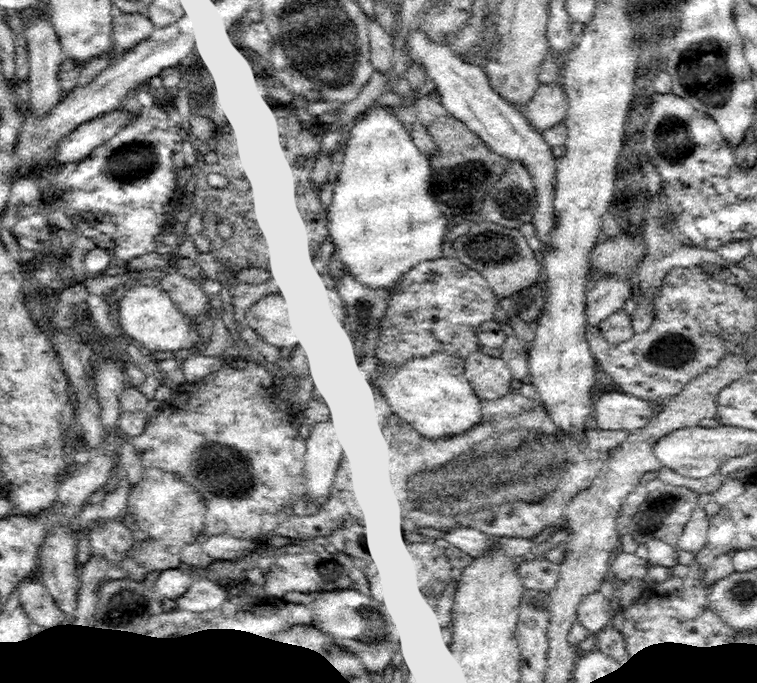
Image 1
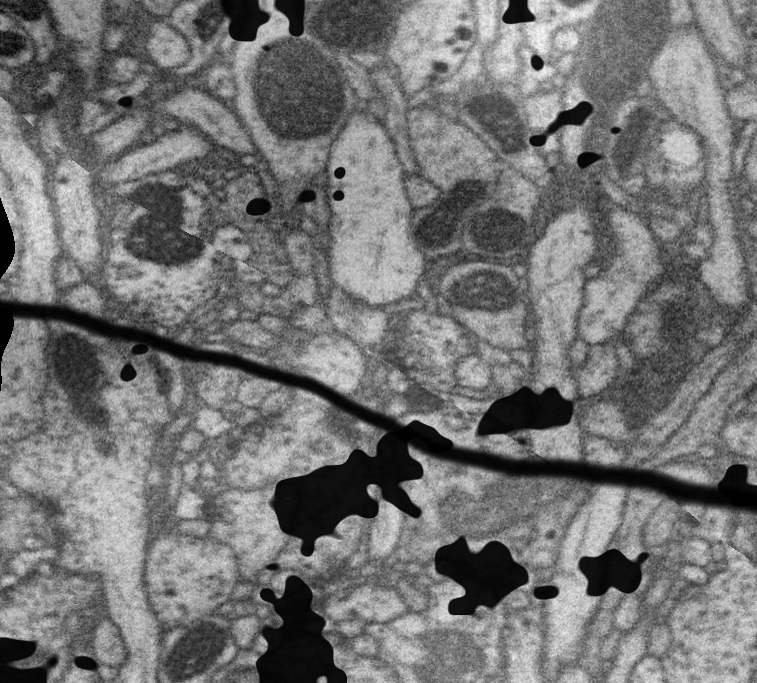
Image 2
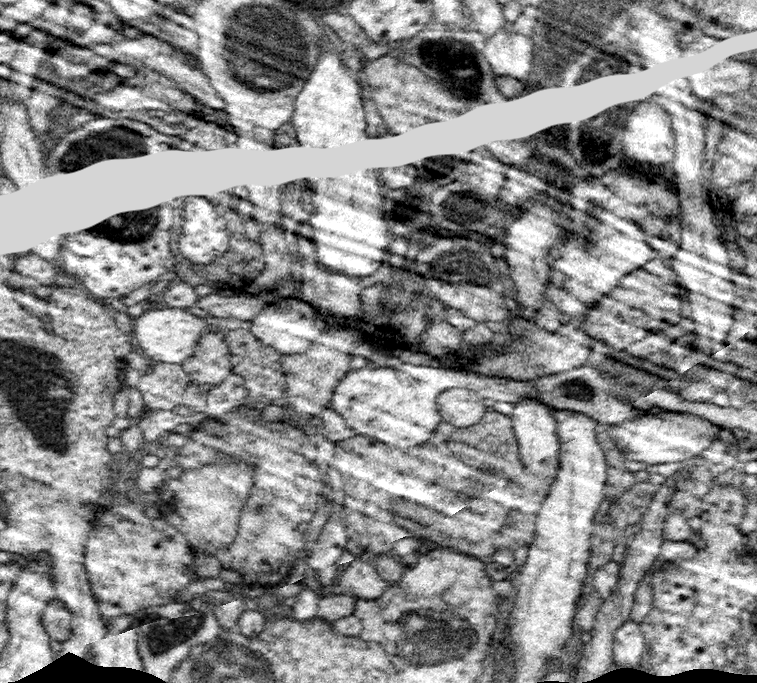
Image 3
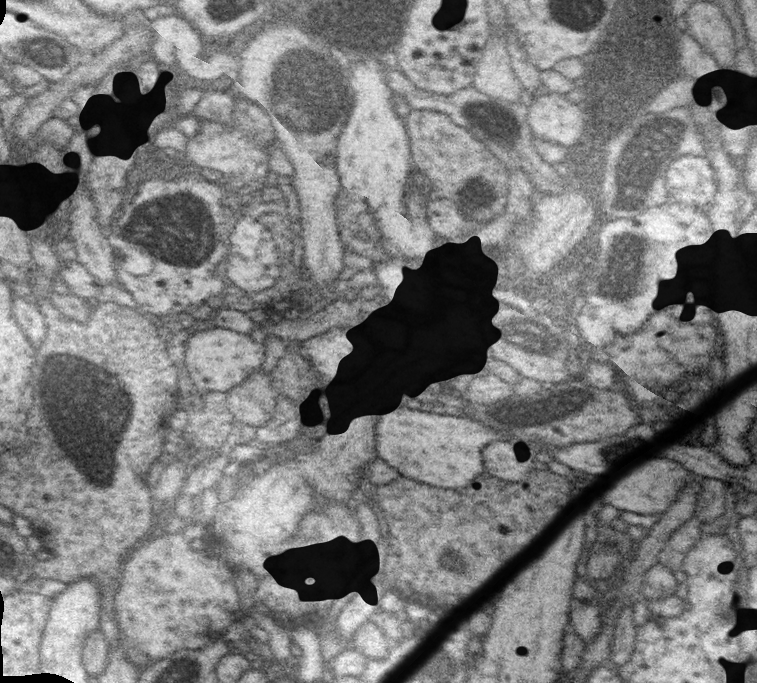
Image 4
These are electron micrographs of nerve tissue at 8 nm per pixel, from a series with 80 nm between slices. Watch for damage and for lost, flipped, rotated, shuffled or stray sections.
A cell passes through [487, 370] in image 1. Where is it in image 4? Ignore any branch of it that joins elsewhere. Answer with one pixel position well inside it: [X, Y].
[509, 461]

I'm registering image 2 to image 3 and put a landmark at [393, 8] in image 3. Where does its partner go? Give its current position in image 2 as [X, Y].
[433, 51]

